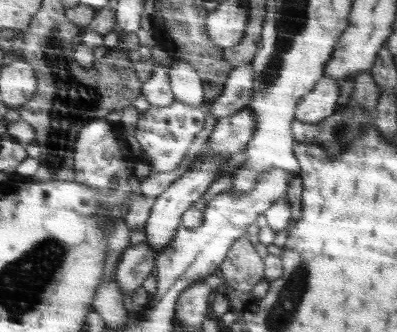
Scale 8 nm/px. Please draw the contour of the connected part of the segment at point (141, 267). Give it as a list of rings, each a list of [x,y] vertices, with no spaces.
[[[141,242],[131,246],[118,266],[118,277],[126,300],[135,296],[137,289],[142,288],[147,278],[156,270],[156,253],[149,242]]]

